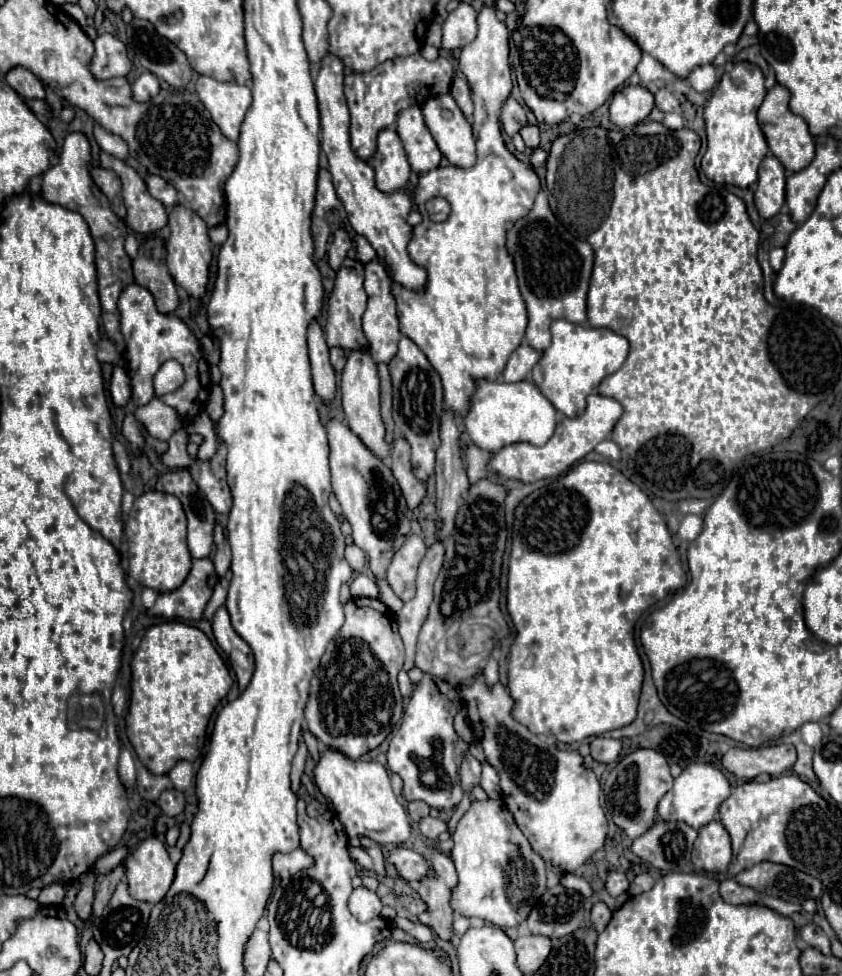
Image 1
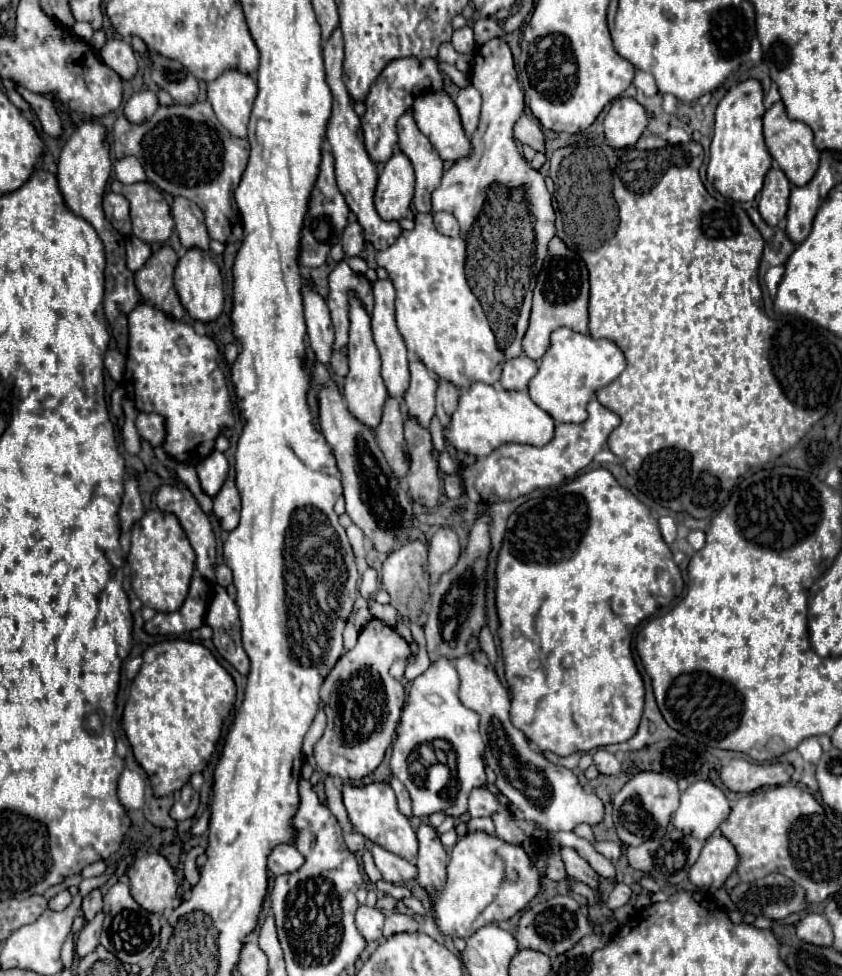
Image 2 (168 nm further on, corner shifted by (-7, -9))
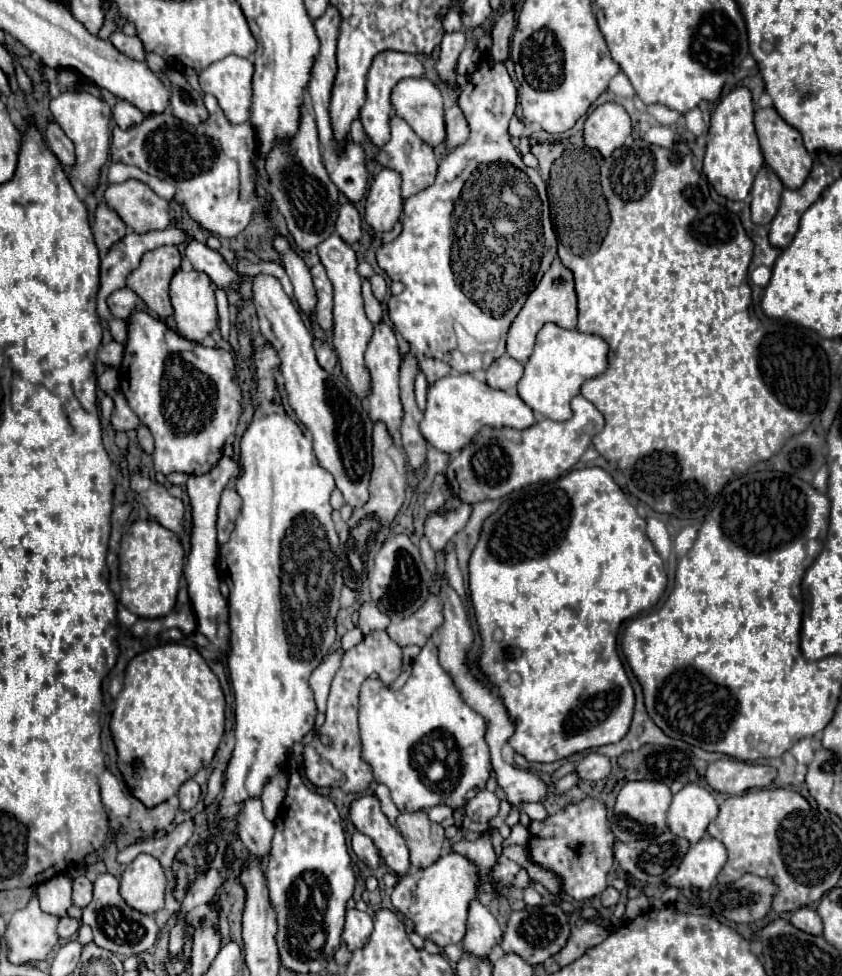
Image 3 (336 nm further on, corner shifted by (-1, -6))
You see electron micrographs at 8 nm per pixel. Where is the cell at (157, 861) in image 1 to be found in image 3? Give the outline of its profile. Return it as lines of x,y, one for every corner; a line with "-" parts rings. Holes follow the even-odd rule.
141,853
125,867
121,877
121,897
141,913
155,913
165,905
167,877
161,863
147,853

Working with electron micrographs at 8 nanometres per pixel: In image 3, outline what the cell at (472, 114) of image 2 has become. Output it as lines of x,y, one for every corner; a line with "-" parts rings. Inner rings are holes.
457,101
449,103
445,111
445,127
447,127
447,141
445,141
447,147
457,147
465,143
465,139
469,137
469,125

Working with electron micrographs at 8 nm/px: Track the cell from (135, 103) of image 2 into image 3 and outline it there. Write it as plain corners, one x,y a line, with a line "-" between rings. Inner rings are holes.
119,99
113,107
113,119
121,129
129,129
129,127
141,123
145,119
145,115
137,107
133,107
133,103

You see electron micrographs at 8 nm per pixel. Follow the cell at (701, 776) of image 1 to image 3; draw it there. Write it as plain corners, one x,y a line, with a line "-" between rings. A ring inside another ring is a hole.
689,783
673,795
673,803
667,811
667,825
675,835
697,843
705,835
707,825
717,817
717,811
719,805
715,797
697,783

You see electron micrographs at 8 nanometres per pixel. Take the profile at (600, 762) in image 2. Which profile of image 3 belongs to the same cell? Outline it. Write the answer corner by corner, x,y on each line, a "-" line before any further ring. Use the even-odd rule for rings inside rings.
589,753
589,755
577,765
577,773
579,773
581,779
589,779
589,781
605,779
605,777
611,773
609,757
601,755
601,753

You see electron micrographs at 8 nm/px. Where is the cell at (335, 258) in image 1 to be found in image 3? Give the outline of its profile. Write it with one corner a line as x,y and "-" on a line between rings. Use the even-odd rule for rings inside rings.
343,203
341,209
339,209
337,233
339,233
341,239
345,239
345,243
349,243
349,245
357,243
357,241
361,239
361,235
363,235
359,211
357,211
351,203

